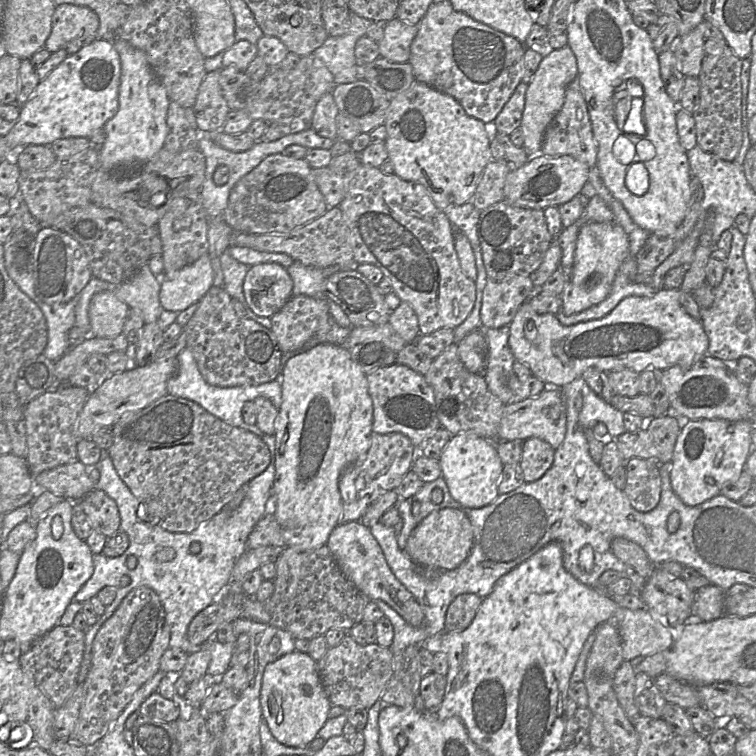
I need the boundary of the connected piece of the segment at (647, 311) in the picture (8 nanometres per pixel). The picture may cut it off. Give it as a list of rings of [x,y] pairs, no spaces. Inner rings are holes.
[[[713,212],[705,213],[704,229],[699,243],[688,266],[680,288],[660,289],[654,296],[629,296],[624,298],[609,314],[574,325],[562,324],[555,314],[535,312],[527,300],[517,311],[510,326],[509,346],[515,360],[525,363],[532,374],[545,382],[562,387],[582,374],[588,368],[596,368],[604,372],[631,369],[638,373],[644,370],[666,370],[672,366],[691,366],[707,354],[709,338],[705,333],[701,320],[693,318],[681,305],[682,292],[693,293],[706,283],[706,265],[714,249],[712,244]]]

